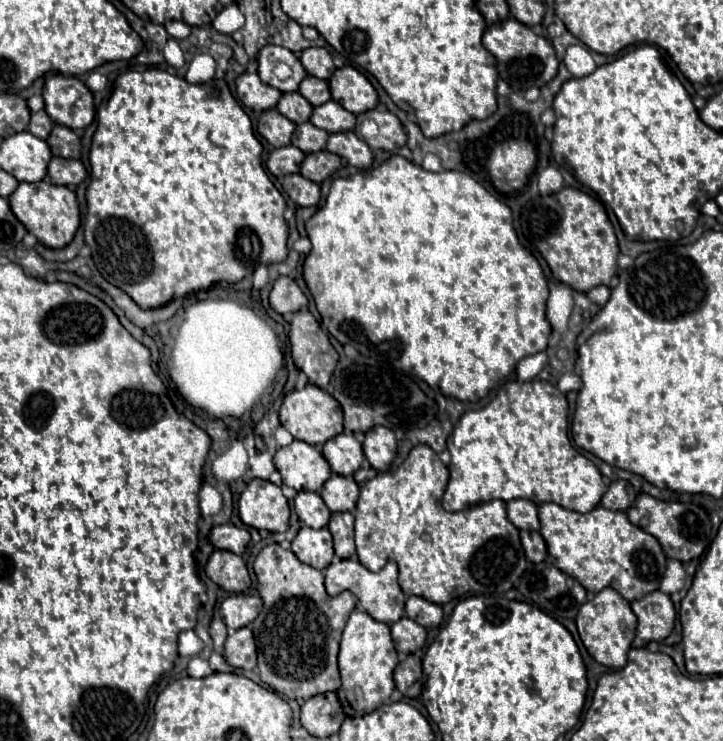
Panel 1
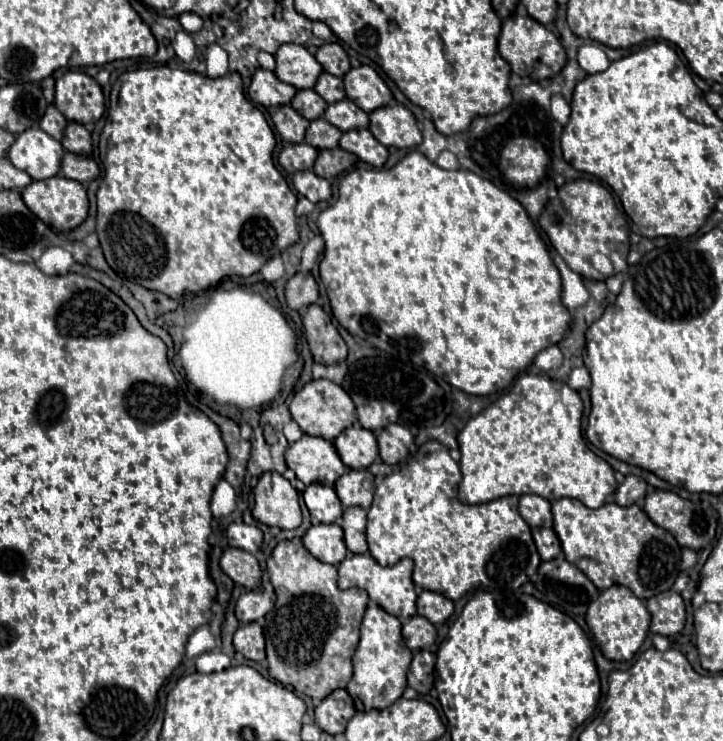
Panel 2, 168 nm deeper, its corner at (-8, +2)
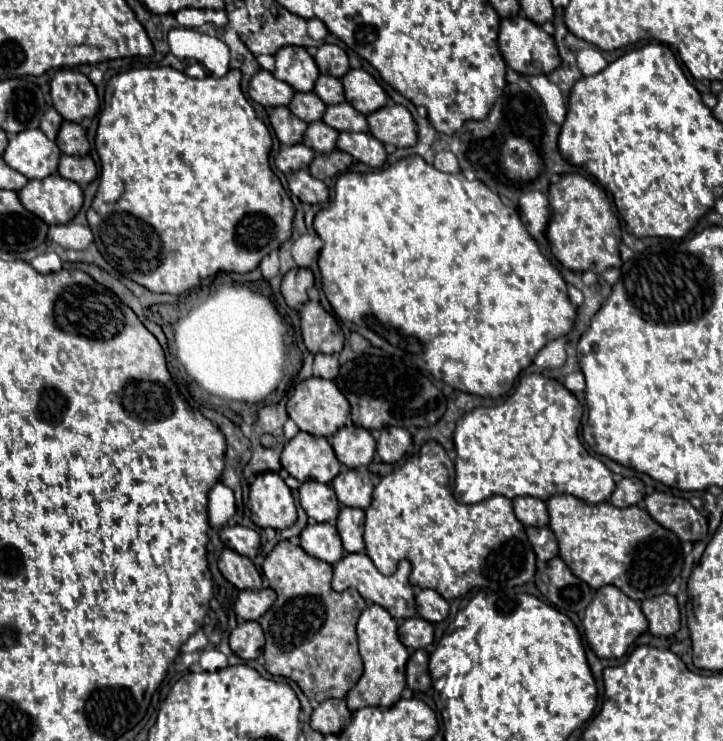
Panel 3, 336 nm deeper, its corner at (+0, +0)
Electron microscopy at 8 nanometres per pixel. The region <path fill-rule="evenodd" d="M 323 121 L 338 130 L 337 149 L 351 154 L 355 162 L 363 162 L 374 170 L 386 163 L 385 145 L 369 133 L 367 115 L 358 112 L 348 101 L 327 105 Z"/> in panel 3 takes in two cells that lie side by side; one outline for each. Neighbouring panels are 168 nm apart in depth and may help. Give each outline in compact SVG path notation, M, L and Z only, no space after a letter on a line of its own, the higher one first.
M348 101L341 104L327 105L323 121L338 130L339 133L369 132L367 115L358 112Z
M340 132L336 145L337 149L351 154L355 162L363 162L374 170L387 161L385 145L369 132Z

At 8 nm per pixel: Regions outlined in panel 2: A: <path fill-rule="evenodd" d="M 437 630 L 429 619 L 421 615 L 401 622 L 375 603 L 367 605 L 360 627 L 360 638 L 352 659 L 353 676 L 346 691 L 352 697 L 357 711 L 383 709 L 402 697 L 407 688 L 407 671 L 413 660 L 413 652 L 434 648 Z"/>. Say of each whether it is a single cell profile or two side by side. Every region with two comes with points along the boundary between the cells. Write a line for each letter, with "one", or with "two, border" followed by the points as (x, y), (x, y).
A: two, border (402, 622), (400, 633), (403, 642), (412, 652)

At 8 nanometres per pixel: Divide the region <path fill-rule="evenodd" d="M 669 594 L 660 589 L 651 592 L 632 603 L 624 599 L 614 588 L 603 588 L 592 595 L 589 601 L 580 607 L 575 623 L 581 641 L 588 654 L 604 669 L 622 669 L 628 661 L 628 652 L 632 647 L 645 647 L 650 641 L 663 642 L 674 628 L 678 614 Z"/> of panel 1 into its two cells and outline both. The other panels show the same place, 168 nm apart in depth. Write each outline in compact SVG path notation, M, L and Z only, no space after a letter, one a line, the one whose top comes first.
M603 588L592 595L589 601L580 607L575 618L577 630L588 654L604 669L622 669L628 661L628 652L633 647L637 629L637 617L631 603L624 599L614 588Z
M660 589L633 600L631 608L637 617L633 647L645 647L650 641L663 642L674 628L678 614L669 594Z

